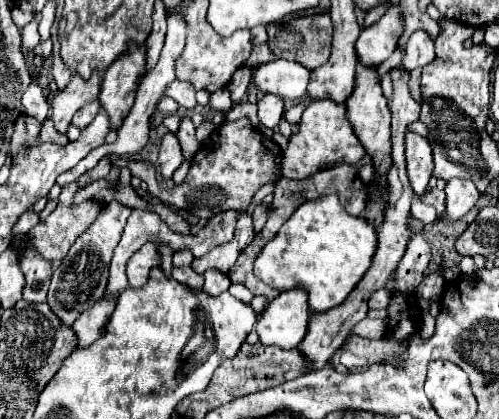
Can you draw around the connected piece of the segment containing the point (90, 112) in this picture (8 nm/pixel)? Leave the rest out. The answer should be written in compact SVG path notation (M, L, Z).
M92 101L92 103L88 103L86 107L82 107L78 113L74 113L72 125L80 127L80 129L86 129L88 123L90 123L96 115L98 115L98 101Z

